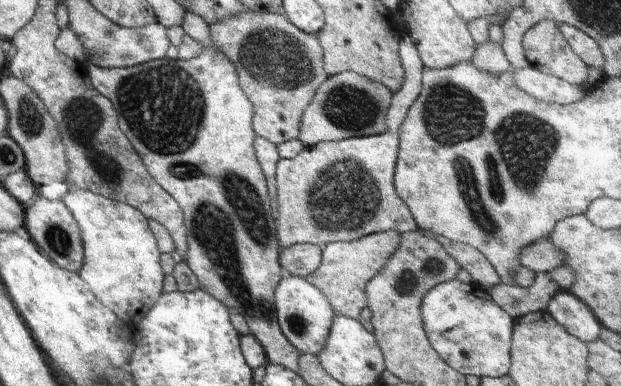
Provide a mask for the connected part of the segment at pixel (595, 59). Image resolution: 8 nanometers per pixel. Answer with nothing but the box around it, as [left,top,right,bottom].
[557,24,605,70]

